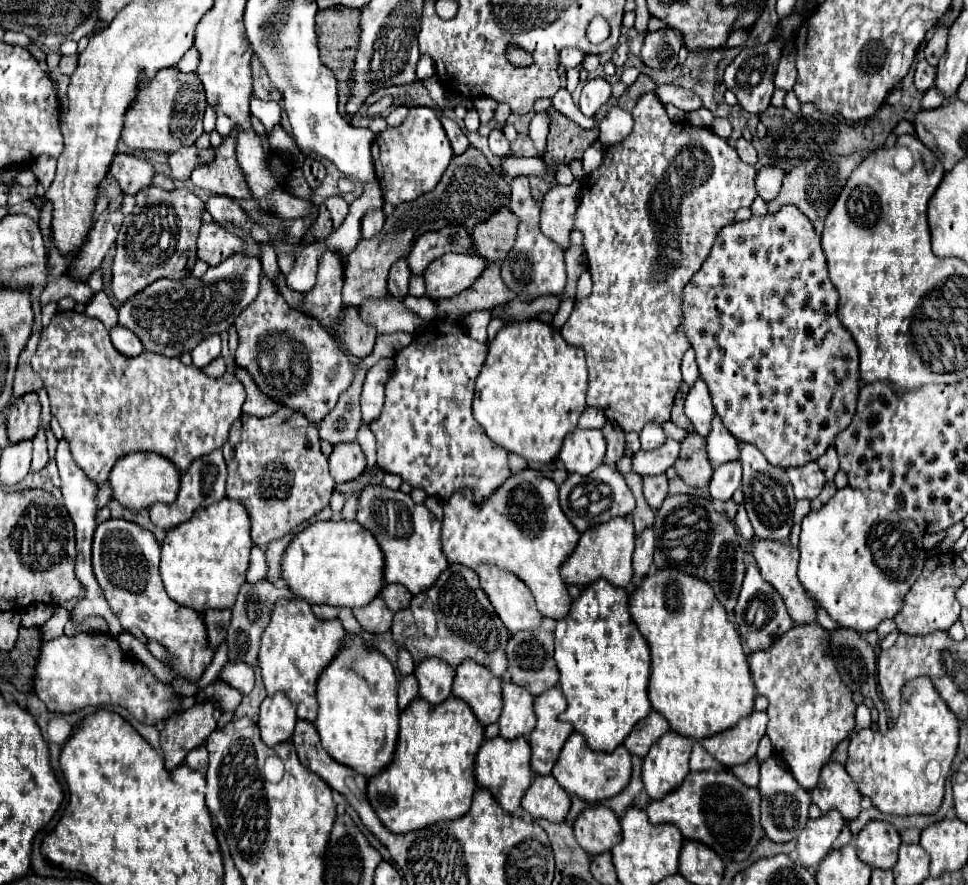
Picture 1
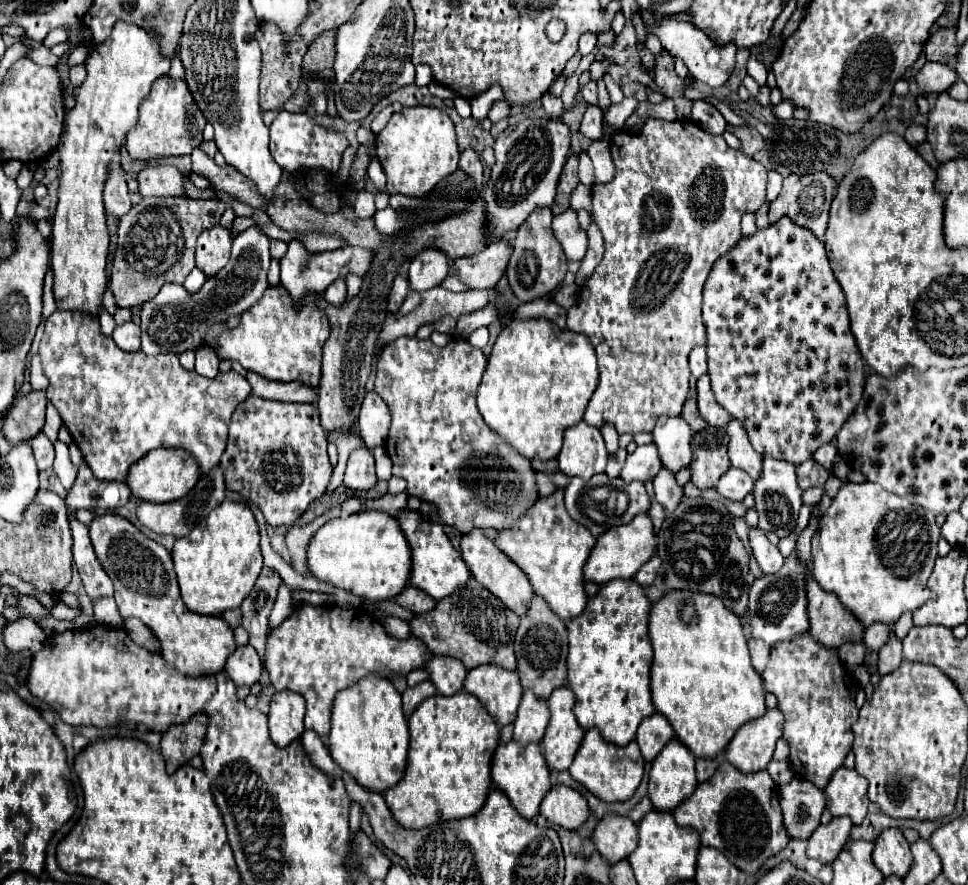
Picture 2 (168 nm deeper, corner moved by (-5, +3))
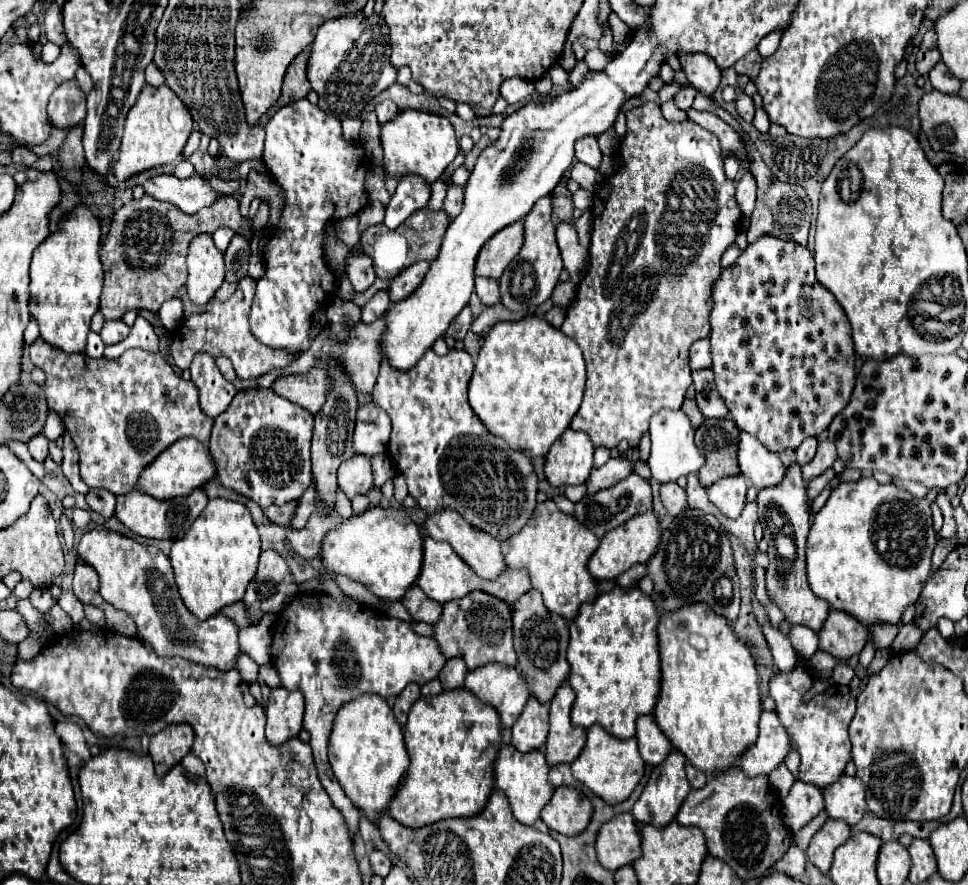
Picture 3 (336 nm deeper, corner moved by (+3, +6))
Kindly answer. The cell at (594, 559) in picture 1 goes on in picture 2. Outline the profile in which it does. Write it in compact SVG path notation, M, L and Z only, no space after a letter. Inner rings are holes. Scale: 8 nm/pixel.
M638 514L632 522L612 528L596 540L596 546L590 552L590 558L584 566L584 578L596 584L606 584L616 578L634 578L638 568L646 564L654 552L656 552L656 538L652 520L648 514Z

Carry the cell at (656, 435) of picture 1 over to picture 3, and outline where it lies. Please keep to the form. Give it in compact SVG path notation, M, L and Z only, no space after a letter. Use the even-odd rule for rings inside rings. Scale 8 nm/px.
M662 411L656 413L650 421L650 437L652 437L652 451L648 457L648 465L652 471L652 479L658 483L676 481L682 475L696 473L704 465L704 457L694 445L694 429L690 427L688 417L682 411Z

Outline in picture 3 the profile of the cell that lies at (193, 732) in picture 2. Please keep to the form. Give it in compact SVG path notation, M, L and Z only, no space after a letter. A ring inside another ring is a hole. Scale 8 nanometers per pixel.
M188 723L168 725L160 733L152 735L150 739L150 757L154 761L156 773L168 773L176 763L182 761L192 749L194 743L194 729Z

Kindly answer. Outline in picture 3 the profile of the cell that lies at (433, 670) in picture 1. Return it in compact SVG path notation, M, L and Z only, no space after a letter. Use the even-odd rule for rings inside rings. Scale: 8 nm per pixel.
M452 657L446 661L446 665L442 667L438 679L442 683L444 689L458 689L464 683L464 675L466 675L466 663L460 657Z

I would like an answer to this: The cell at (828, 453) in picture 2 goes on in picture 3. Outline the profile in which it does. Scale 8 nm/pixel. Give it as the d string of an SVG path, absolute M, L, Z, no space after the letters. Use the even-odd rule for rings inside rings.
M808 437L796 451L794 451L794 457L798 461L798 465L806 465L808 461L814 459L814 453L816 453L816 447L818 447L818 439L816 437Z

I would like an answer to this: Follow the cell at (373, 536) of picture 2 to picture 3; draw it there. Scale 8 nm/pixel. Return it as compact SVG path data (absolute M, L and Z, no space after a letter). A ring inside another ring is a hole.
M370 507L360 515L344 519L340 527L332 527L326 533L320 545L320 559L328 573L346 575L384 601L398 601L418 577L422 533L404 509Z

